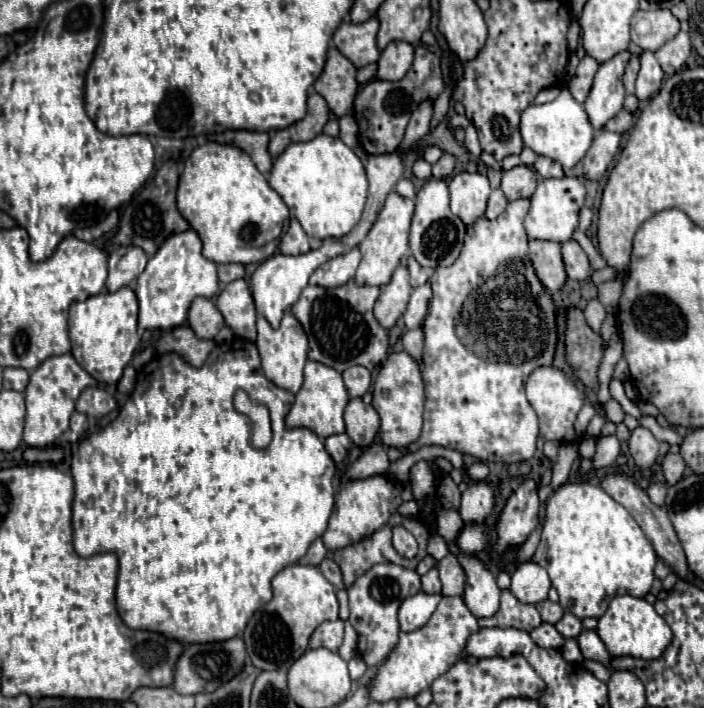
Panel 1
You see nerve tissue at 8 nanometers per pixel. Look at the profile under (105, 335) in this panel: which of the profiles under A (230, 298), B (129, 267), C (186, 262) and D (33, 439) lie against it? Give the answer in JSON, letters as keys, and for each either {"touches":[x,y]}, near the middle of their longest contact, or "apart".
{"A":"apart","B":{"touches":[118,289]},"C":{"touches":[137,312]},"D":{"touches":[84,368]}}

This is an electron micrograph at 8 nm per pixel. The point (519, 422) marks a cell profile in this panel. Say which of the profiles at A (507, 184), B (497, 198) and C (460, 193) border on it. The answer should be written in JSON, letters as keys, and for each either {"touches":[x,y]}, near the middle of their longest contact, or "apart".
{"A":{"touches":[518,199]},"B":{"touches":[498,216]},"C":{"touches":[474,220]}}

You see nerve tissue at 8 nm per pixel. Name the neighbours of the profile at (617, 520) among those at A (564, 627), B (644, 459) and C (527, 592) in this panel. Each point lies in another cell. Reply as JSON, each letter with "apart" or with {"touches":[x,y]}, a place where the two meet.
{"A":{"touches":[573,614]},"B":"apart","C":{"touches":[544,569]}}

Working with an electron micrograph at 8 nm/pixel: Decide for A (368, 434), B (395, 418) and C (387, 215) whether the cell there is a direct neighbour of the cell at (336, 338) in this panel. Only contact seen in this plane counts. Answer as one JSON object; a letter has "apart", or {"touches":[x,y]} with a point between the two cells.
{"A":"apart","B":{"touches":[384,360]},"C":{"touches":[364,284]}}

